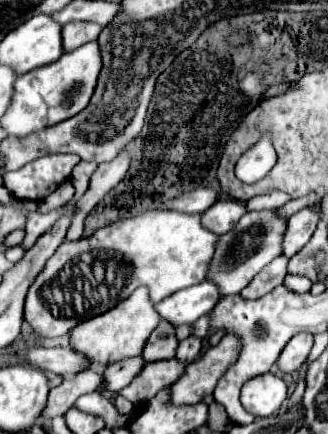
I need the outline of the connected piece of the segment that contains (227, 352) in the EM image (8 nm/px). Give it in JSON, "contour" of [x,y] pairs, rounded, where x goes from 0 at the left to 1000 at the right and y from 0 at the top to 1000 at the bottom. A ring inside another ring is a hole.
{"contour":[[[695,770],[665,797],[634,802],[561,848],[561,862],[518,889],[518,926],[530,935],[604,931],[628,908],[652,903],[665,871],[713,825],[726,825],[726,783]]]}

